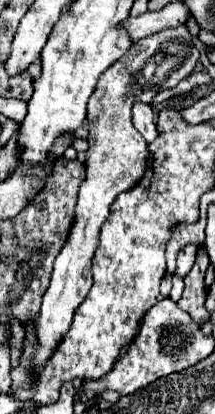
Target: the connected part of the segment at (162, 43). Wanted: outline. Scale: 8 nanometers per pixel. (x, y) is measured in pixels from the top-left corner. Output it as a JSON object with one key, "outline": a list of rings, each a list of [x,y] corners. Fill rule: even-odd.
{"outline":[[[187,26],[161,30],[159,34],[141,38],[133,42],[129,52],[119,58],[115,64],[101,74],[95,94],[91,94],[87,104],[87,124],[89,124],[89,150],[87,150],[87,176],[79,190],[79,200],[75,208],[75,224],[71,234],[55,258],[55,268],[51,274],[51,284],[43,296],[41,312],[35,326],[37,348],[31,356],[33,370],[41,370],[53,350],[59,346],[63,336],[67,334],[75,310],[87,298],[93,278],[91,278],[91,260],[99,242],[99,228],[109,216],[109,206],[123,190],[133,188],[147,168],[147,142],[133,128],[131,108],[135,102],[151,102],[157,92],[175,88],[183,78],[187,78],[199,60],[199,48],[193,48],[193,38]],[[149,60],[155,60],[157,70],[143,70]],[[137,78],[145,78],[145,84],[139,84]]]}

